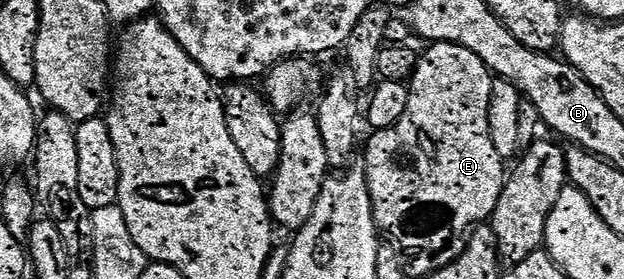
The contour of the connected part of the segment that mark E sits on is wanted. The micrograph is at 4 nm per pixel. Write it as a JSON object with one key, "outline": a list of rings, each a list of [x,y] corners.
{"outline":[[[437,41],[426,48],[415,62],[405,115],[401,115],[393,127],[374,130],[367,141],[365,172],[375,227],[380,234],[387,236],[388,233],[392,237],[388,238],[400,250],[423,245],[426,241],[431,245],[451,241],[455,233],[466,234],[472,227],[486,222],[497,207],[497,199],[501,199],[505,180],[505,158],[497,155],[497,147],[493,147],[493,139],[489,139],[491,70],[469,51],[469,47]]]}

